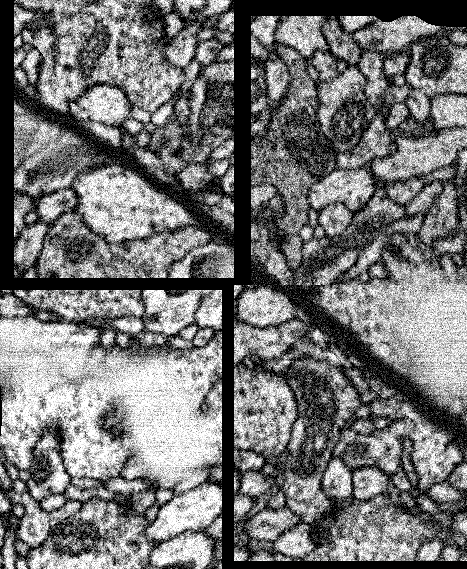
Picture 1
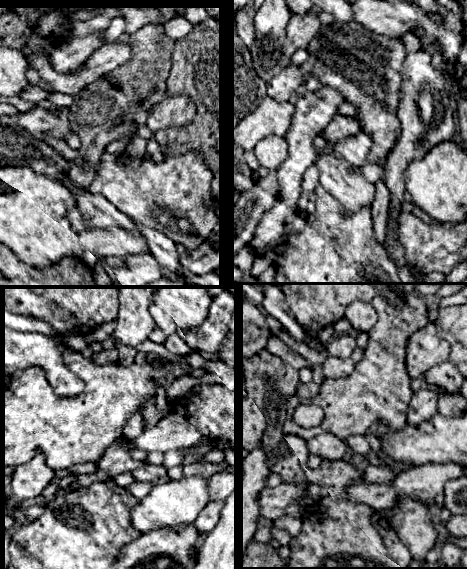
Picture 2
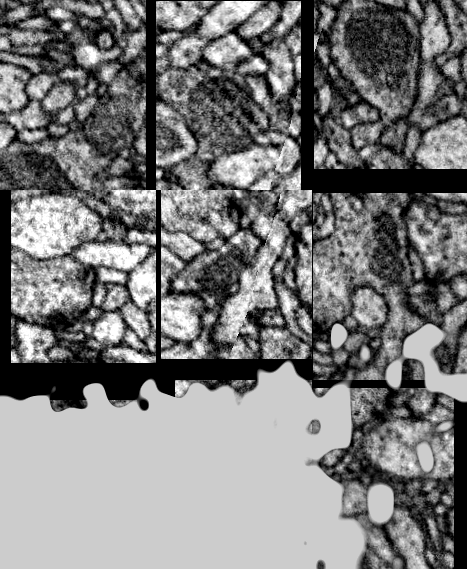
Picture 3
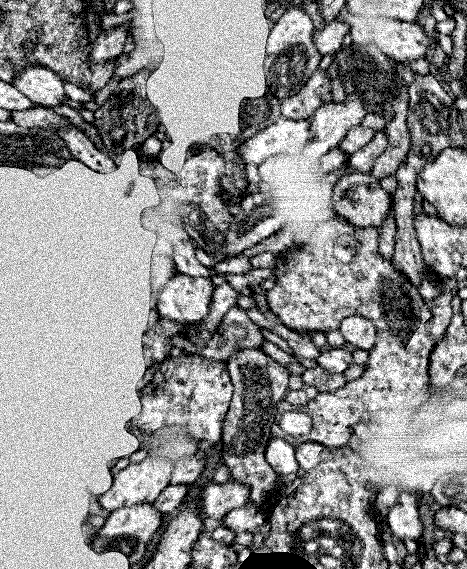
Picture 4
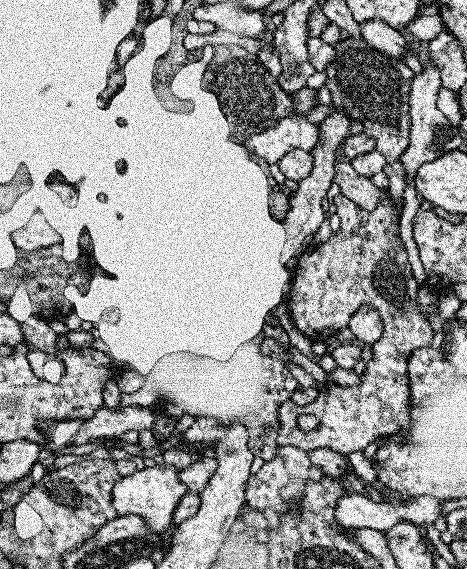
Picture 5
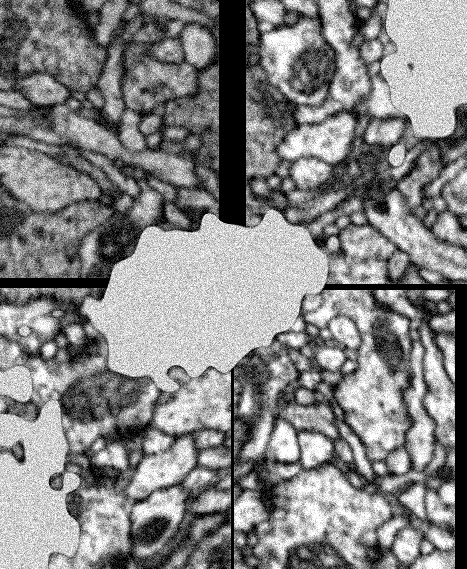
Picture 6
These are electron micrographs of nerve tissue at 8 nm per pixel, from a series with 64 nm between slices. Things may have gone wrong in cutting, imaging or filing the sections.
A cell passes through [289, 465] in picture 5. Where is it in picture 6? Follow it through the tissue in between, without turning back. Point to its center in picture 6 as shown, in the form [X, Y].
[284, 448]

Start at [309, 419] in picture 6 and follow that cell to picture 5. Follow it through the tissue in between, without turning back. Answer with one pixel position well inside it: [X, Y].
[363, 262]

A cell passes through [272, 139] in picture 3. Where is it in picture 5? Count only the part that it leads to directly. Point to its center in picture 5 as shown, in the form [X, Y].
[320, 112]

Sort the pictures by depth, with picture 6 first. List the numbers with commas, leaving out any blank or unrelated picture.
6, 1, 4, 2, 5, 3

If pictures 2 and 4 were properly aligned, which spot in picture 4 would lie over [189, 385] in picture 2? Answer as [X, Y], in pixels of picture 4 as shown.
[162, 365]

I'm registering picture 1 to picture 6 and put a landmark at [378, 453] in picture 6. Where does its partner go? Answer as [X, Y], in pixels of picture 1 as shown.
[436, 476]

